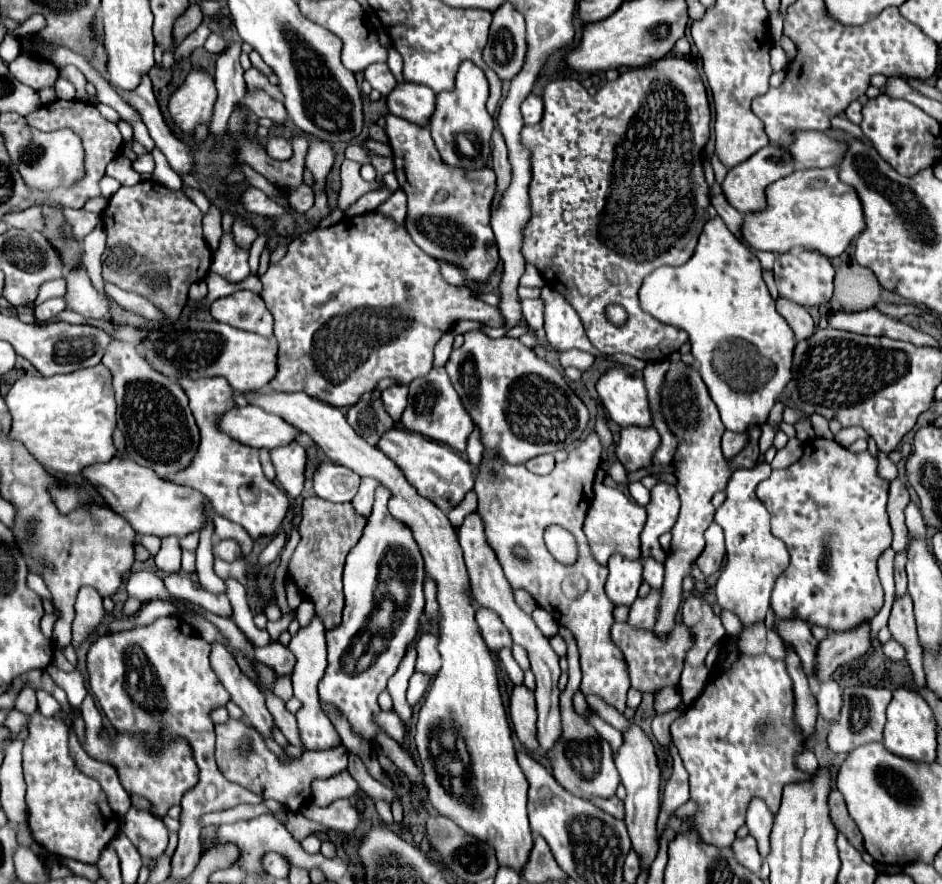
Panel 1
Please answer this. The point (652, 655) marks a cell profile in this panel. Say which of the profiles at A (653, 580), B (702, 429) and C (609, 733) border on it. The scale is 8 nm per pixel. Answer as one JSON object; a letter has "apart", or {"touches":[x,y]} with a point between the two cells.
{"A":"apart","B":{"touches":[665,637]},"C":"apart"}

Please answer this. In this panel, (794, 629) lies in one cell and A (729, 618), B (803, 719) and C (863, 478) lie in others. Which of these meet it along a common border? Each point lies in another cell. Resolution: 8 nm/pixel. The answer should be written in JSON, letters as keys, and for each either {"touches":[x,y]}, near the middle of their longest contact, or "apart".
{"A":"apart","B":{"touches":[800,661]},"C":{"touches":[797,618]}}

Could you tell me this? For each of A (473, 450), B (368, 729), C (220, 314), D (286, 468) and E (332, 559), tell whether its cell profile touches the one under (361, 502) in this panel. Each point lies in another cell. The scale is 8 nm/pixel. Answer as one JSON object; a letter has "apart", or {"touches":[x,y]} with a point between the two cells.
{"A":"apart","B":{"touches":[373,501]},"C":"apart","D":"apart","E":{"touches":[357,511]}}

